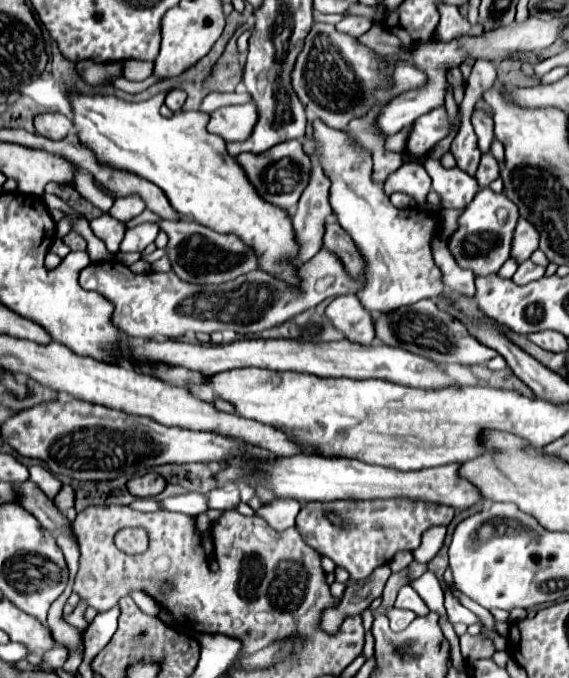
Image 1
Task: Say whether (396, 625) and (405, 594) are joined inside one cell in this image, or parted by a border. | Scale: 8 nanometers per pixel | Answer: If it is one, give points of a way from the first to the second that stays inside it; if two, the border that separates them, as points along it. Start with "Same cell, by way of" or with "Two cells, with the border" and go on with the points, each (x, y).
Two cells, with the border (395, 606), (397, 608), (409, 609), (410, 611), (417, 613), (419, 617)

